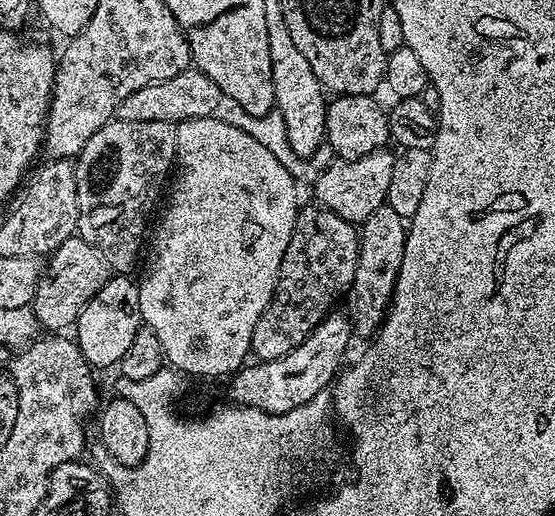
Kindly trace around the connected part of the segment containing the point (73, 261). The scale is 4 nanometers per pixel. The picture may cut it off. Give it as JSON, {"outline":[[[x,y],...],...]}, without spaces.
{"outline":[[[76,234],[53,249],[48,260],[31,301],[33,314],[44,329],[69,330],[76,325],[79,314],[83,314],[83,306],[103,290],[111,275],[111,265],[100,250]]]}

